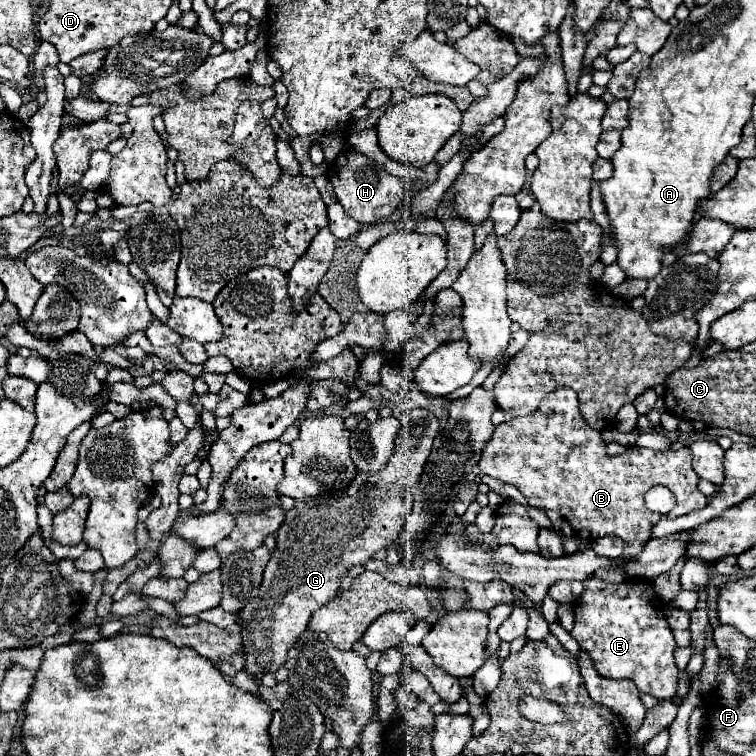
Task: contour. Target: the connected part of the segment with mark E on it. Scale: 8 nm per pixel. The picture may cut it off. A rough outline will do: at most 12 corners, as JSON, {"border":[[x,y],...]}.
{"border":[[586,579],[570,635],[608,679],[672,699],[676,641],[650,583]]}

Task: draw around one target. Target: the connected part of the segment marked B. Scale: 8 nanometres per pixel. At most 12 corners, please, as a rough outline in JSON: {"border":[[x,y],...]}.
{"border":[[578,393],[498,425],[480,473],[634,557],[660,517],[708,505],[688,447],[608,455]]}

